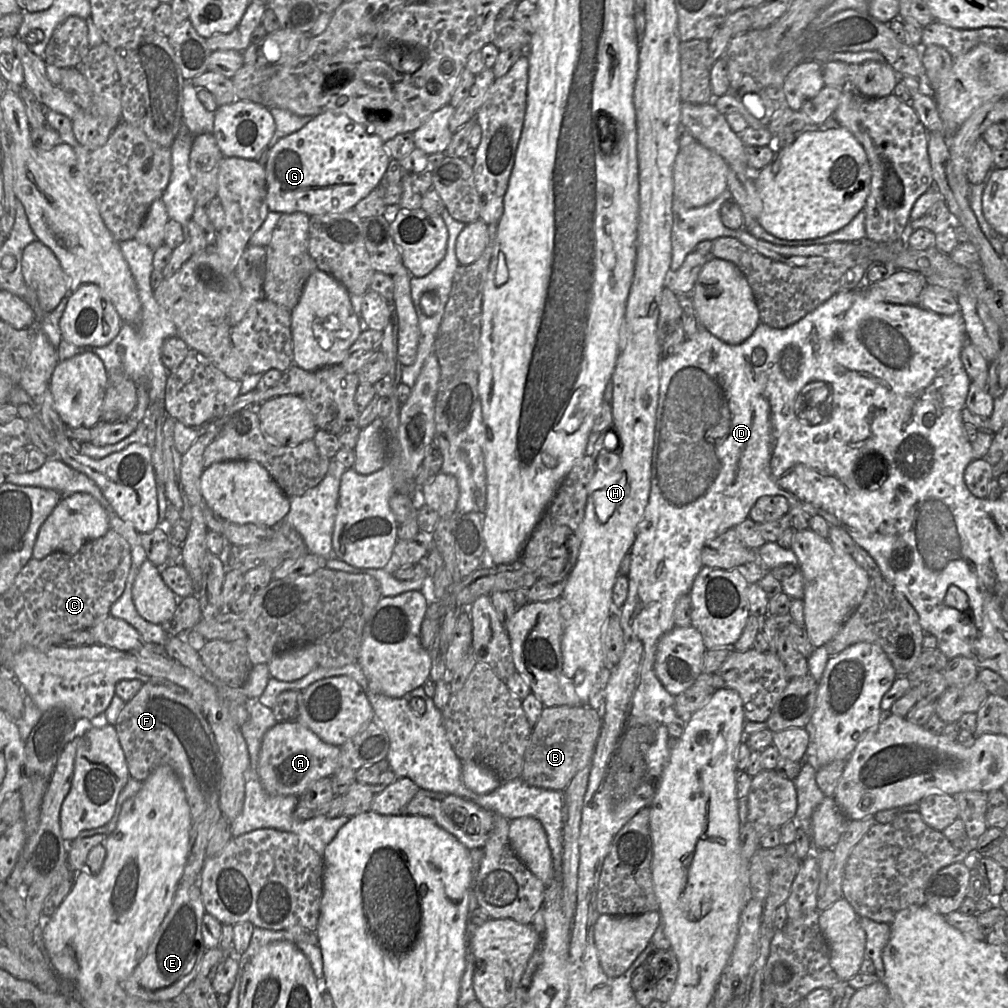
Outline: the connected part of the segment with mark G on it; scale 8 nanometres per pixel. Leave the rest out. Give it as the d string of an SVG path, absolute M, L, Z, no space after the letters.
M324 112L314 116L300 130L270 145L268 160L264 166L268 209L281 214L303 212L308 216L353 210L361 199L378 186L391 159L382 139L347 115Z

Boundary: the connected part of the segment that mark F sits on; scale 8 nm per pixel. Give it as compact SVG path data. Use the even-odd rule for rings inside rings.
M143 683L138 693L130 701L128 701L125 704L124 708L121 710L117 718L115 728L117 731L119 742L125 754L131 778L143 782L154 771L155 768L161 765L168 765L175 771L183 785L186 794L187 802L190 807L192 823L195 822L209 808L211 804L217 804L217 802L219 802L222 779L222 759L219 752L219 748L216 743L215 736L210 729L210 725L206 720L205 716L203 715L200 707L188 694L177 692L174 689L161 684Z

